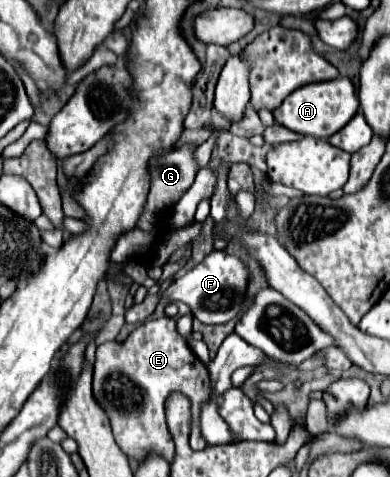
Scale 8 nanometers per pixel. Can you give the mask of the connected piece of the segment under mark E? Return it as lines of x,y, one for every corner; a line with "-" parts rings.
148,319
138,325
124,341
110,341
96,349
94,397
110,417
112,433
120,449
140,461
150,453
160,453
166,461
174,457
174,441
166,423
164,403
170,393
182,393
192,403
192,449
204,449
198,419
200,405
210,395
208,369
190,351
188,343
176,331
176,319

